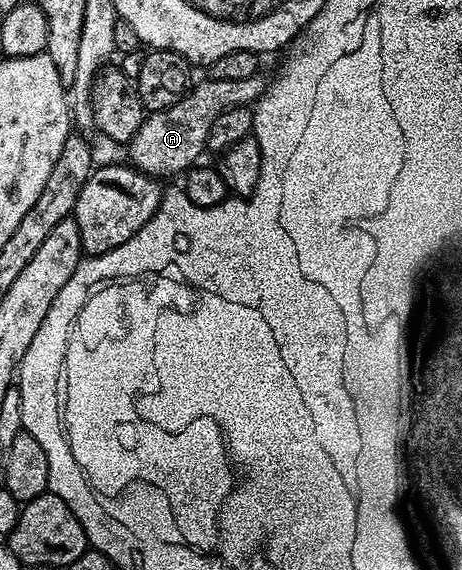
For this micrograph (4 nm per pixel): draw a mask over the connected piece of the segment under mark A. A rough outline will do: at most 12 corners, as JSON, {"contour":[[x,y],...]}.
{"contour":[[259,74],[206,78],[173,106],[144,115],[129,160],[178,177],[204,155],[227,108],[254,105]]}

